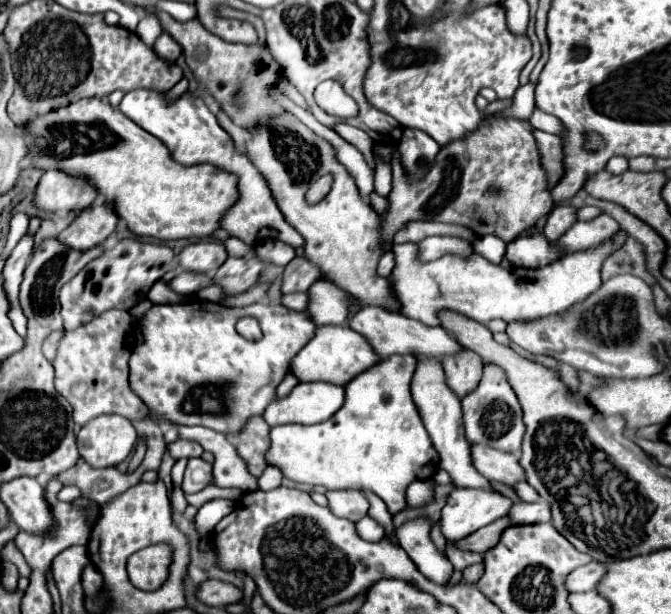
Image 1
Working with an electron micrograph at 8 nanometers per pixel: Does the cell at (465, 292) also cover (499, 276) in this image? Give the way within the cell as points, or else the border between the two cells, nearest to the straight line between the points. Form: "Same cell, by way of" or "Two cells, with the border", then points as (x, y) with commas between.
Same cell, by way of (478, 281)

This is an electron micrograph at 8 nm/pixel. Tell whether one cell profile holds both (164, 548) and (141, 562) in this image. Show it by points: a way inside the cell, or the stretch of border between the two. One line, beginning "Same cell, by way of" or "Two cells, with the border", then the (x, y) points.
Same cell, by way of (151, 554)

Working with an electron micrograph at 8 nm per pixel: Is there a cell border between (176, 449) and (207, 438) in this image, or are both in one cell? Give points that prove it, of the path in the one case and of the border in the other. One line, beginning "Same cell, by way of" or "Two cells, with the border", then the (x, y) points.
Two cells, with the border (179, 438), (197, 441), (204, 448), (204, 451)

